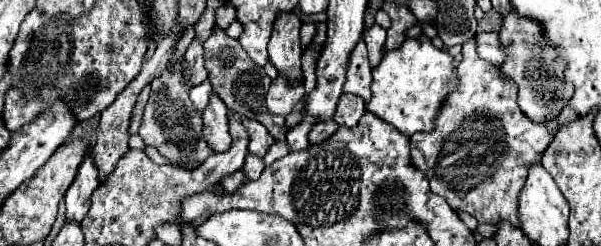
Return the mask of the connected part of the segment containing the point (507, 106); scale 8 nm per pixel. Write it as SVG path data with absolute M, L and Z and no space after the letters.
M475 39L463 43L463 61L457 67L457 87L449 93L449 99L441 103L441 111L435 121L433 133L417 133L411 141L411 165L423 171L429 179L433 193L447 199L455 213L471 213L479 223L499 223L507 221L521 229L517 223L517 199L521 187L525 185L529 167L541 163L541 157L555 133L545 131L545 125L533 123L517 105L517 87L509 81L503 81L497 75L497 67L489 61L483 61L475 51Z

